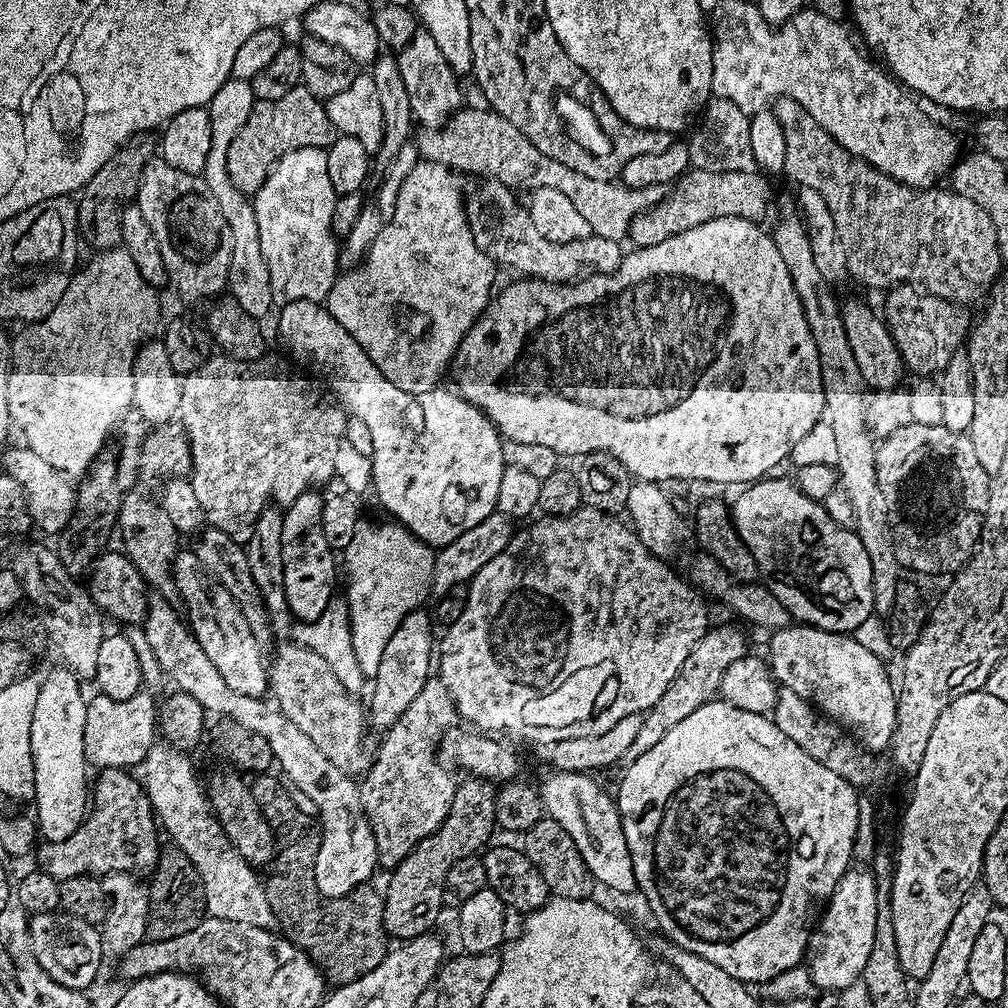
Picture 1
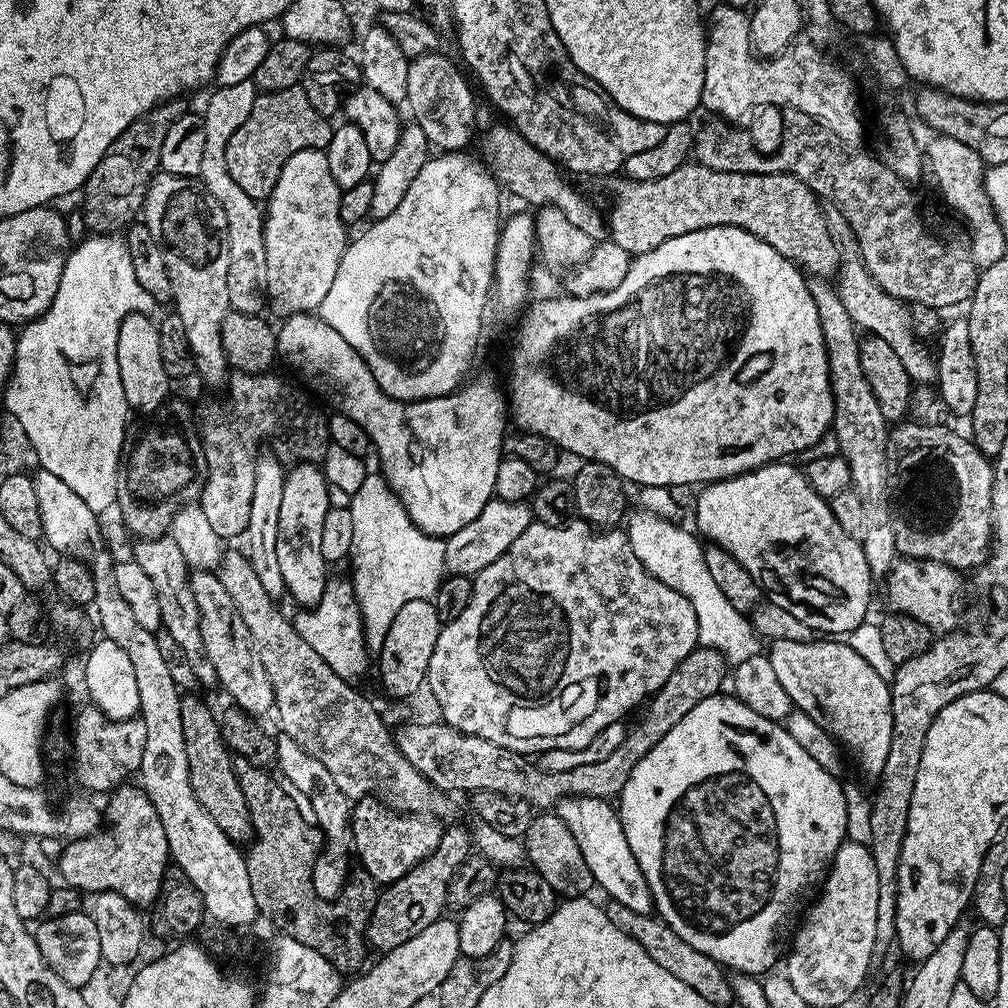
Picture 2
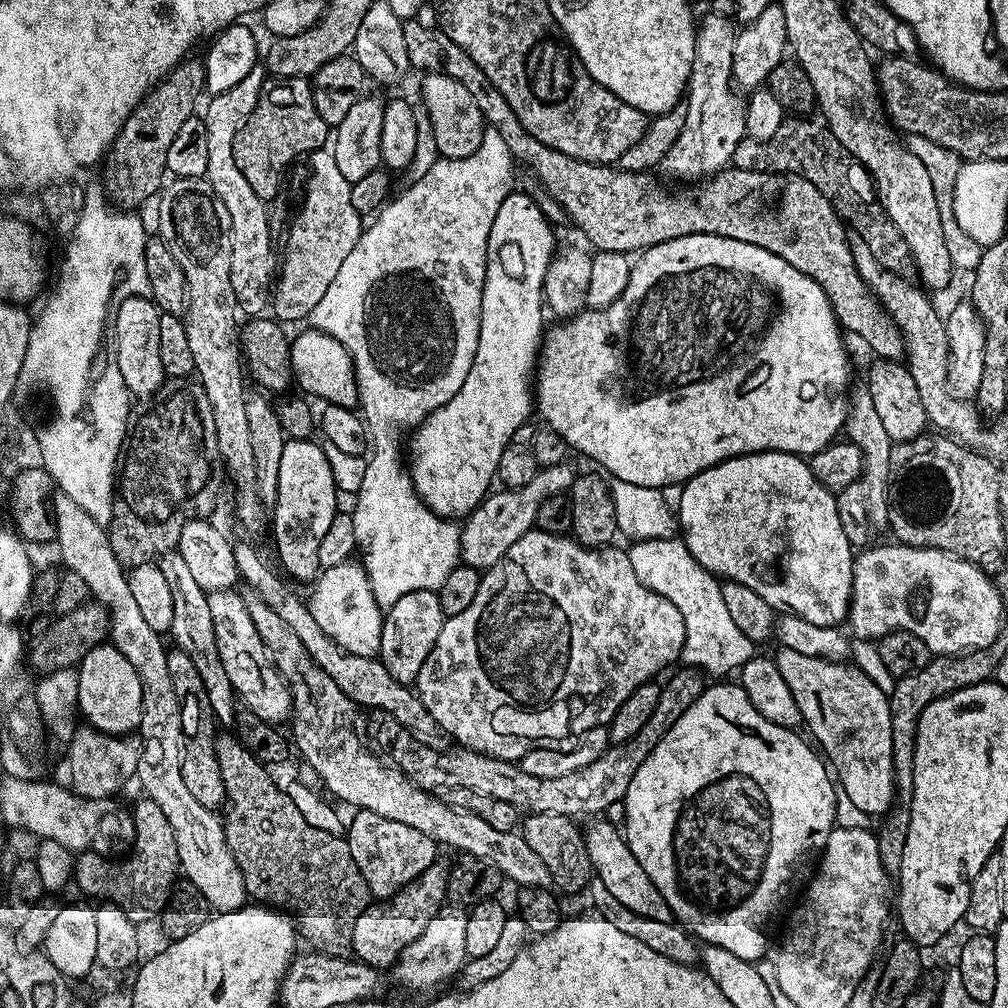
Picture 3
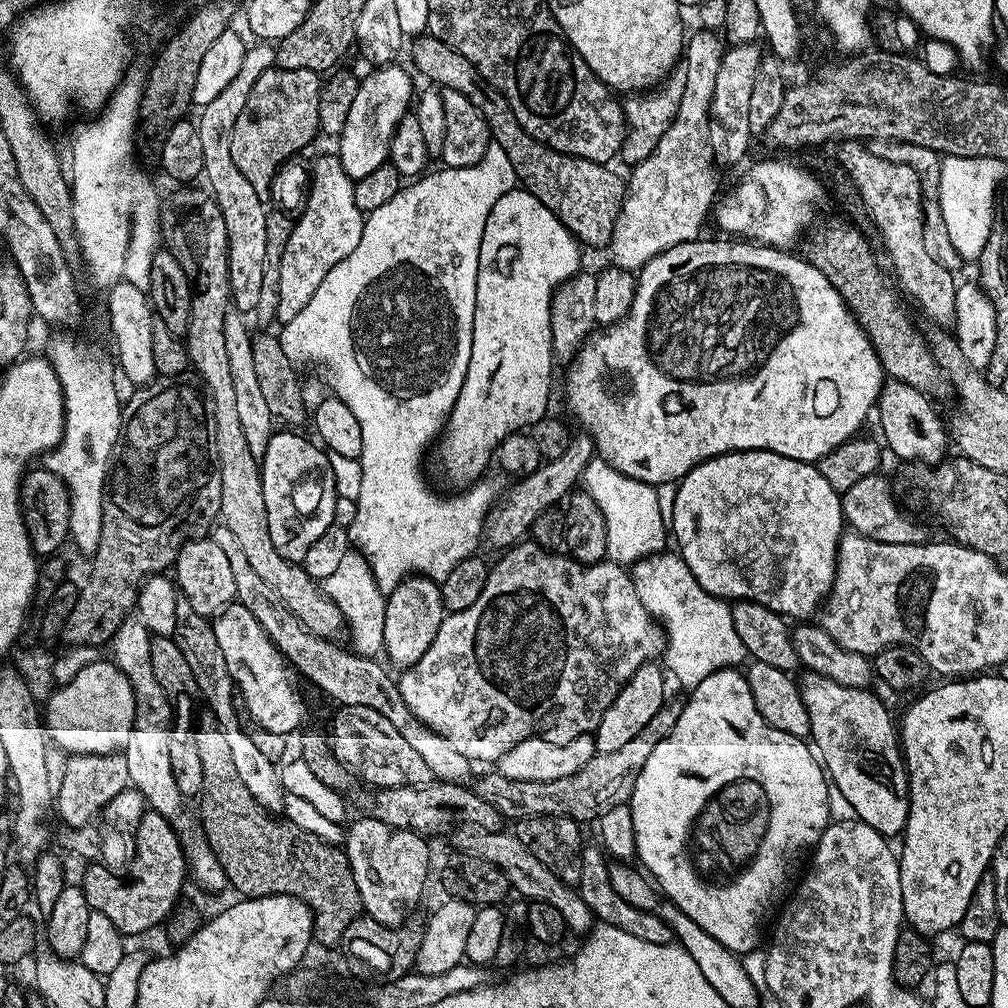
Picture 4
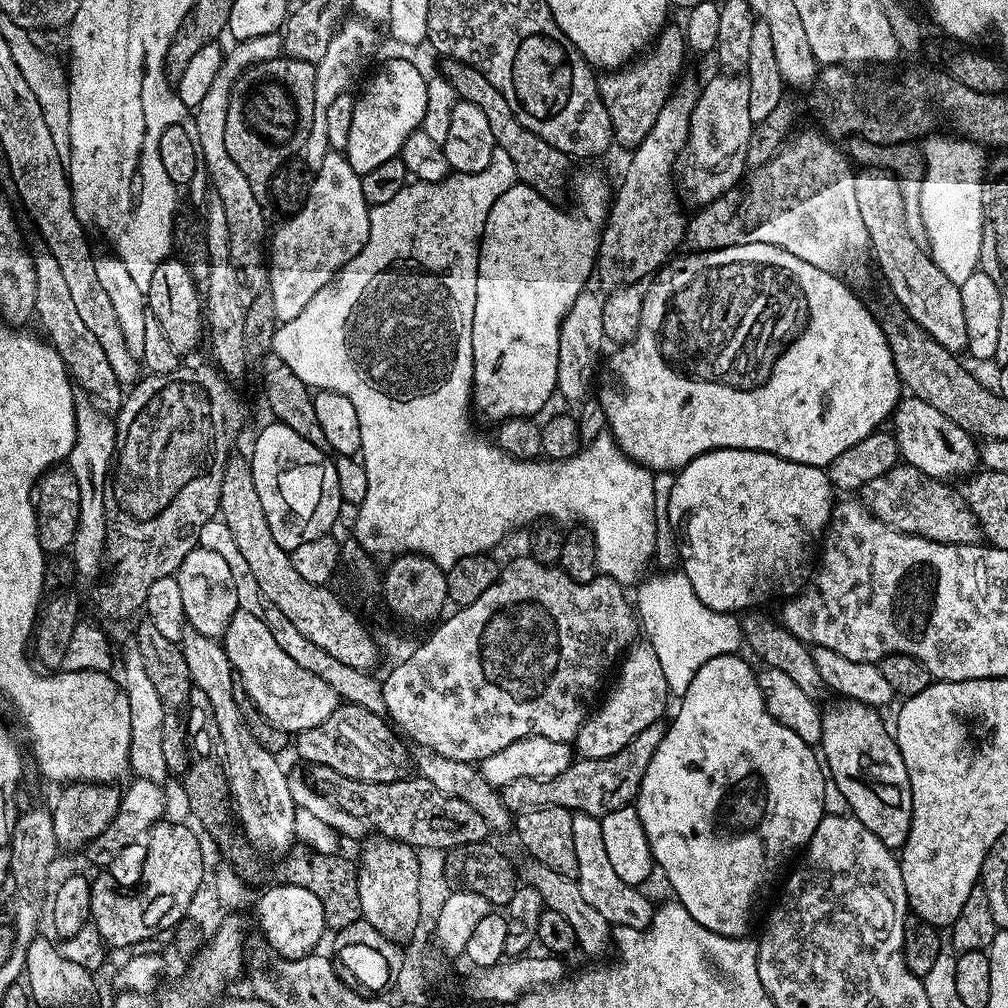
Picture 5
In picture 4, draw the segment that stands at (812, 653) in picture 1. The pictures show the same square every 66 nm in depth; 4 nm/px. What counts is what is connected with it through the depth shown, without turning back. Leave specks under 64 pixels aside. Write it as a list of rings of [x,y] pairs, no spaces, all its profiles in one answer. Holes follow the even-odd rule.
[[[805,671],[803,675],[798,683],[802,702],[806,702],[806,712],[810,714],[810,740],[830,783],[838,786],[850,801],[850,806],[854,806],[857,820],[878,830],[885,838],[899,837],[908,821],[908,770],[897,725],[892,725],[893,713],[882,706],[879,698],[868,688],[844,686],[817,672]]]

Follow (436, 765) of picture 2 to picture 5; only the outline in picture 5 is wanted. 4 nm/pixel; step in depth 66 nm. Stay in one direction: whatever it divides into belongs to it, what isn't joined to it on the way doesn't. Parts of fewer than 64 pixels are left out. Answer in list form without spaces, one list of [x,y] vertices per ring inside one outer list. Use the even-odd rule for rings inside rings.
[[[347,702],[337,706],[326,722],[318,722],[318,726],[299,733],[295,737],[294,748],[295,744],[297,754],[308,760],[309,765],[330,766],[330,770],[335,772],[346,770],[346,775],[352,780],[384,782],[397,779],[401,775],[400,764],[408,760],[409,745],[381,713]],[[657,722],[646,726],[642,734],[638,734],[629,744],[622,746],[618,754],[610,754],[610,758],[576,758],[570,766],[566,766],[566,770],[562,770],[562,774],[554,774],[554,778],[549,780],[522,778],[518,782],[510,782],[505,788],[499,789],[502,802],[513,814],[528,812],[531,808],[562,806],[573,814],[584,812],[599,818],[618,810],[619,807],[631,805],[640,792],[646,766],[650,766],[654,750],[658,750],[665,731],[665,725]]]

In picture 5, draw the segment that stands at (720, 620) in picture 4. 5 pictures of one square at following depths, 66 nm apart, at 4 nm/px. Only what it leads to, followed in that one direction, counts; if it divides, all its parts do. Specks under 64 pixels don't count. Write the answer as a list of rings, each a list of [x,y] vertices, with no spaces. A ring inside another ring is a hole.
[[[664,570],[659,574],[661,576],[649,575],[639,581],[635,589],[634,608],[643,635],[644,632],[648,635],[645,636],[647,643],[652,645],[654,654],[658,654],[669,693],[682,698],[690,682],[694,682],[694,674],[698,674],[698,670],[706,666],[710,658],[731,656],[741,651],[744,629],[733,613],[710,610],[710,606],[706,606],[706,602],[694,594],[694,586],[690,586],[690,578],[686,578],[683,571]]]

